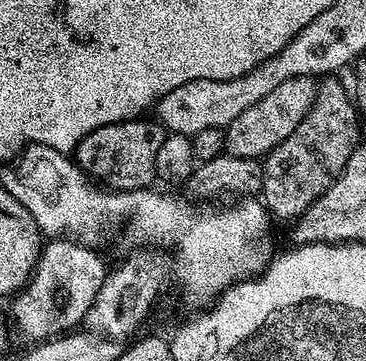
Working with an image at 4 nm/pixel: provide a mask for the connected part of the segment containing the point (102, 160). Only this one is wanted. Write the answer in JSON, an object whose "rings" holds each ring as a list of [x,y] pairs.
{"rings":[[[155,119],[123,120],[86,134],[80,143],[82,150],[74,150],[74,158],[82,158],[81,164],[88,166],[88,173],[109,189],[133,192],[139,188],[152,188],[157,183],[156,159],[165,135],[166,130]]]}

